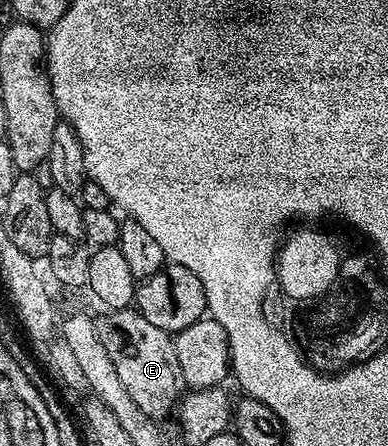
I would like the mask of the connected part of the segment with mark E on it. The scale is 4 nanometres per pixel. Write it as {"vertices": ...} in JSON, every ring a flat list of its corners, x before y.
{"vertices":[[135,308,113,310,104,315,103,319,98,319,98,332,105,350,113,360,118,379,147,417,162,420,170,410,172,413,176,409,177,399,185,390,172,335,149,324,149,320,145,320,145,316,141,316]]}

